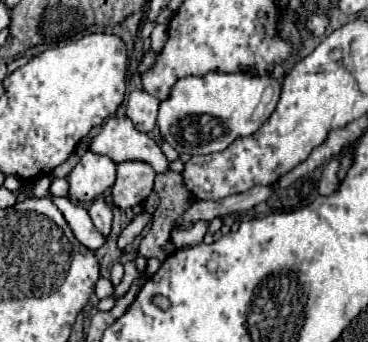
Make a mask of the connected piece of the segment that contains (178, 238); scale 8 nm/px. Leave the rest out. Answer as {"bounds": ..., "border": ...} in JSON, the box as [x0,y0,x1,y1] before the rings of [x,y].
{"bounds":[171,222,209,248],"border":[[[199,222],[199,224],[193,224],[191,228],[183,230],[183,228],[177,228],[173,226],[171,228],[171,240],[177,248],[189,248],[189,246],[197,246],[203,242],[203,236],[207,232],[207,226],[209,222]]]}

